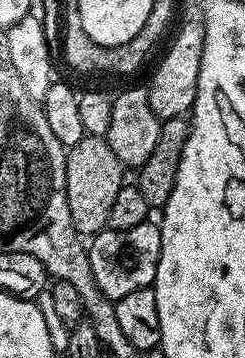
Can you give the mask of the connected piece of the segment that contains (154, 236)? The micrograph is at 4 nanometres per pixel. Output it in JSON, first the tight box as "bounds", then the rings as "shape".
{"bounds":[88,220,161,302],"shape":[[[152,220],[144,221],[139,227],[127,231],[104,228],[92,238],[88,246],[89,262],[95,275],[95,281],[105,297],[116,302],[131,291],[150,288],[155,279],[155,271],[161,258],[161,226]]]}

